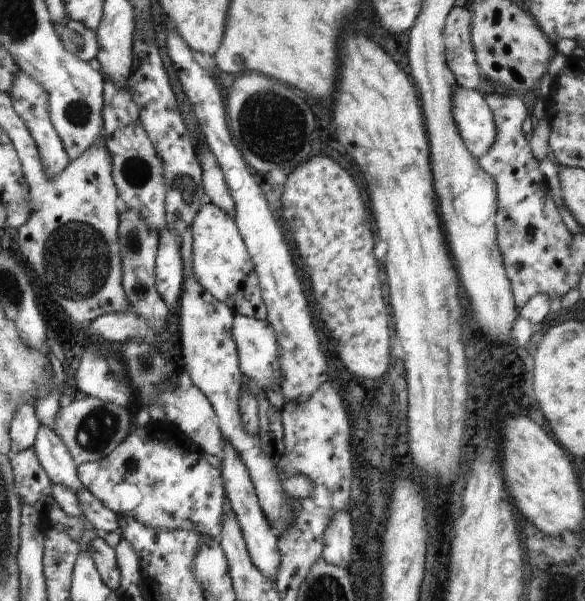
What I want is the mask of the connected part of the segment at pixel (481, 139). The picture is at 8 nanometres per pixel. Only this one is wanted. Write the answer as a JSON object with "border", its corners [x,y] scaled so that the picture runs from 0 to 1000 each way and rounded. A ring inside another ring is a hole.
{"border":[[[779,143],[773,161],[781,218],[815,266],[832,255],[850,230],[850,211],[827,158],[815,150]]]}

